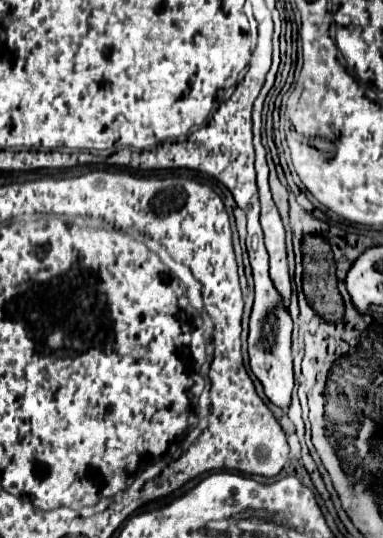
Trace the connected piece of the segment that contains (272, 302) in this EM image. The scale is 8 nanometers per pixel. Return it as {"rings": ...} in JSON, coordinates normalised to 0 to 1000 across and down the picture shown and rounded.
{"rings":[[[645,437],[645,470],[666,519],[666,567],[650,593],[650,678],[666,701],[681,708],[697,742],[734,757],[755,760],[760,723],[765,723],[765,664],[760,664],[760,612],[765,597],[739,567],[728,563],[728,545],[708,533],[702,519],[702,485],[687,455],[687,437]]]}

